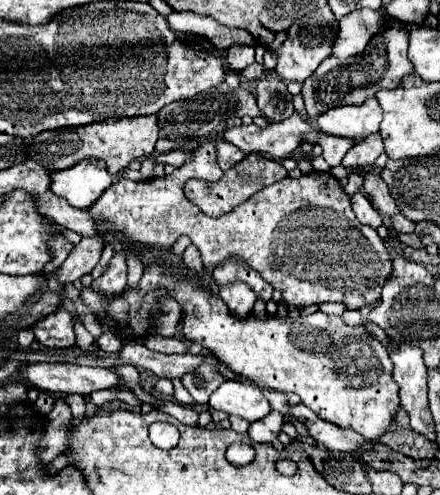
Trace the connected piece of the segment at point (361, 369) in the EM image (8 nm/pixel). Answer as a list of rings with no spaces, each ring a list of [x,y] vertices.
[[[150,264],[144,270],[144,276],[138,284],[138,288],[126,288],[124,296],[106,300],[98,296],[92,288],[82,290],[82,298],[86,304],[92,308],[96,316],[112,316],[118,326],[118,334],[124,338],[140,338],[148,334],[150,328],[150,318],[154,312],[160,308],[160,298],[170,294],[172,298],[178,300],[182,306],[182,316],[184,316],[184,336],[190,338],[192,342],[202,342],[208,350],[214,352],[218,360],[222,360],[230,370],[236,374],[254,380],[258,386],[272,388],[278,392],[294,392],[302,398],[302,404],[306,404],[310,410],[314,410],[320,418],[340,426],[340,428],[350,428],[366,440],[378,440],[388,426],[394,422],[396,412],[400,408],[398,400],[398,386],[394,384],[394,378],[390,376],[390,356],[388,350],[374,340],[364,328],[360,326],[346,326],[342,318],[330,318],[324,312],[314,312],[300,316],[298,322],[292,318],[266,318],[266,320],[240,320],[234,318],[228,312],[228,306],[214,294],[206,292],[198,282],[194,280],[178,280],[170,274],[168,268],[160,264]]]

